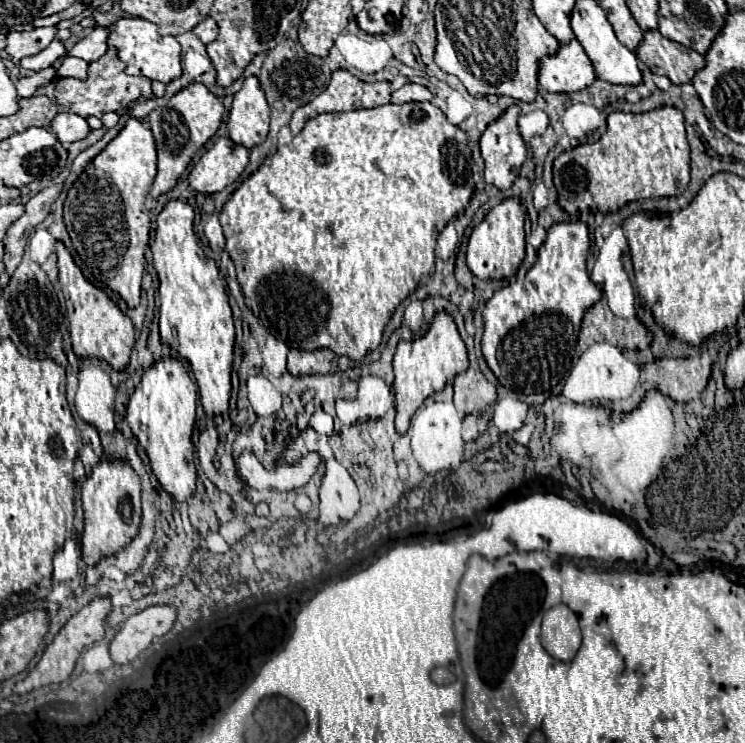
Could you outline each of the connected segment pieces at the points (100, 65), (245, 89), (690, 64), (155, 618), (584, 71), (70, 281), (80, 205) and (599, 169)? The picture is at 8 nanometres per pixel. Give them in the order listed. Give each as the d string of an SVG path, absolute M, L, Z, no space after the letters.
M107 50L99 60L89 64L87 80L59 78L55 82L55 98L69 112L75 112L83 118L87 118L87 116L101 118L105 112L117 112L137 98L153 98L153 92L151 92L151 80L149 78L127 76L125 64L115 56L113 50Z
M257 76L245 78L241 90L233 96L227 128L229 138L245 148L253 148L265 140L269 132L269 104Z
M645 30L635 54L651 72L667 76L673 84L691 82L695 72L705 66L699 52L661 36L659 30Z
M149 606L123 624L113 638L109 650L115 664L127 664L135 660L157 636L165 636L177 620L175 606Z
M575 38L561 44L555 54L539 60L539 84L547 92L577 92L587 88L593 80L593 64Z
M57 242L57 266L59 266L59 282L67 300L67 316L69 316L69 332L73 350L77 356L95 356L105 358L115 370L121 370L129 362L131 348L135 344L135 326L127 314L97 286L93 286L81 272L81 268L73 262L69 250L63 242Z
M129 118L125 128L79 174L65 200L65 224L77 254L93 276L119 292L129 306L137 306L141 296L143 252L151 226L147 196L155 168L157 146L151 128L139 118Z
M659 106L649 112L611 112L607 132L593 144L581 144L559 154L553 162L553 182L559 192L559 206L571 216L581 210L617 212L627 202L651 196L677 196L689 184L691 148L685 134L685 116L677 106Z

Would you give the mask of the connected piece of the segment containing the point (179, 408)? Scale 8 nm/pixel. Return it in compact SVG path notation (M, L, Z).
M165 356L143 372L141 382L131 394L127 406L125 418L139 444L145 448L153 474L175 500L187 500L195 490L197 472L193 464L191 442L191 432L195 424L195 404L197 386L191 380L189 372L177 358Z

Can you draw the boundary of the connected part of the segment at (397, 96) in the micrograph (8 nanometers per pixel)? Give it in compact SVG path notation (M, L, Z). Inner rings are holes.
M413 82L405 84L403 88L399 88L399 90L395 90L395 92L391 94L391 102L393 102L393 104L403 104L403 102L423 102L423 100L431 100L431 98L433 98L433 94L431 94L425 86L413 84Z

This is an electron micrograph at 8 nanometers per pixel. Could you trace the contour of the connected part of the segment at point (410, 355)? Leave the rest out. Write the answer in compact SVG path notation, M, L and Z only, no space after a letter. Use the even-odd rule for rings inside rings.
M445 310L437 312L429 330L413 340L403 340L397 346L395 358L393 358L393 370L395 370L395 408L397 408L397 418L395 418L395 428L399 434L405 434L409 430L409 422L413 414L419 410L423 400L431 396L433 392L443 390L445 384L453 382L453 378L459 372L465 372L469 368L469 358L467 358L467 348L465 342L459 336L457 324L453 316Z

